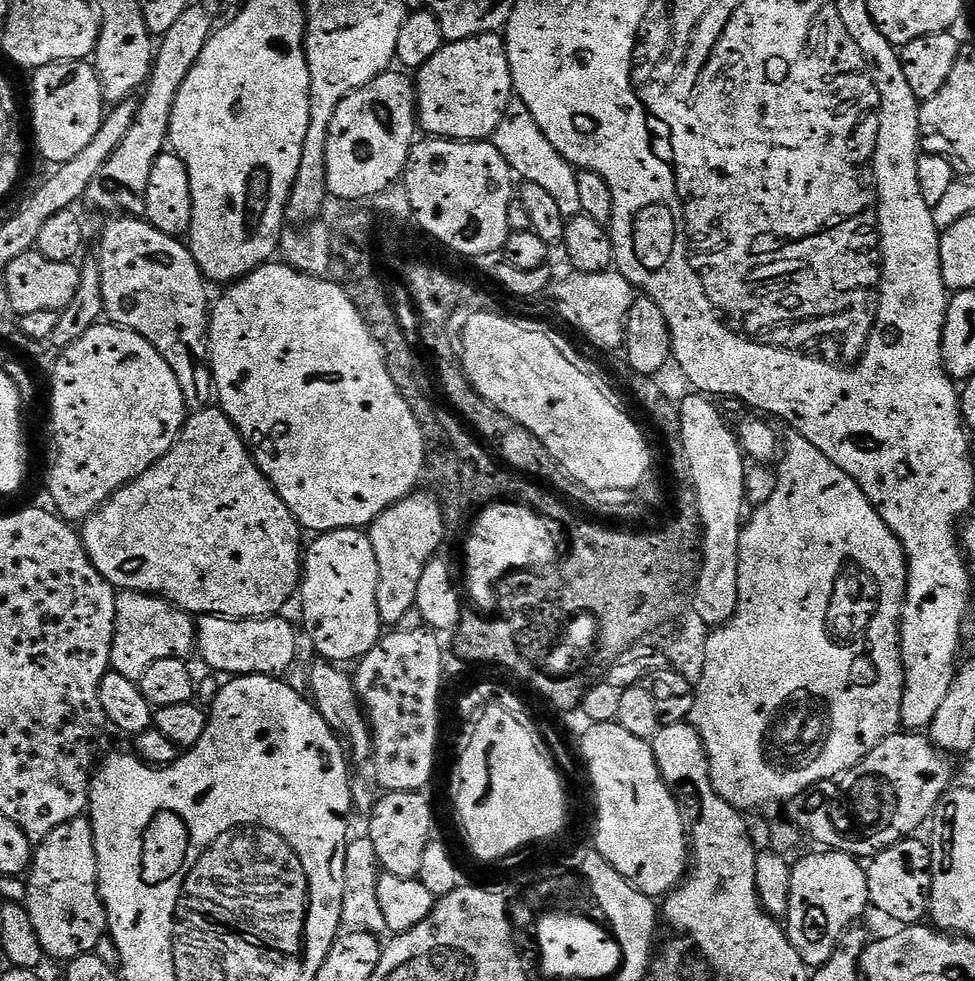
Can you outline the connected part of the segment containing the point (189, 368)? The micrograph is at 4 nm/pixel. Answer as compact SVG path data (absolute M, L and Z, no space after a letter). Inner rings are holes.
M120 214L109 220L112 221L105 226L104 233L100 236L100 257L98 257L100 273L102 274L104 316L107 317L111 323L118 324L121 328L128 328L130 331L139 334L142 338L146 338L146 342L150 342L154 346L154 350L158 350L158 354L162 354L162 358L166 358L166 362L170 366L170 370L174 370L174 378L178 378L178 386L182 390L182 398L184 399L185 409L187 409L189 413L200 412L204 408L209 407L214 400L212 362L208 355L208 321L210 319L210 299L208 300L207 286L209 287L209 285L206 283L206 277L204 273L201 272L200 267L194 262L192 251L189 250L187 243L185 243L183 239L162 234L162 230L158 230L144 218Z

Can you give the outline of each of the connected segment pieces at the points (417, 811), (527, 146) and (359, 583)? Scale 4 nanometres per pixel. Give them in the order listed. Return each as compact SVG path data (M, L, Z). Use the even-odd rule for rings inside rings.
M384 792L376 805L371 805L372 813L368 816L366 836L374 844L377 862L384 872L398 878L419 877L422 870L422 853L429 840L433 839L432 804L419 792Z
M513 98L508 103L506 114L502 122L498 122L498 130L490 138L490 143L498 150L498 154L502 154L502 158L506 158L513 173L521 181L543 187L554 198L554 203L560 207L565 218L581 215L582 201L578 195L577 169L573 168L569 160L562 158L562 154L558 154L554 146L550 146L550 138L542 134L542 126L534 122L534 114L526 110L519 98Z
M343 528L333 532L321 532L313 540L316 541L309 548L307 545L306 551L302 556L302 579L298 589L298 601L300 600L300 608L304 611L304 628L308 631L309 642L316 647L316 652L320 655L317 657L337 666L348 666L348 663L351 665L353 662L360 661L366 654L370 654L370 650L374 650L374 646L382 635L382 625L378 614L378 558L374 558L374 546L370 542L367 531L359 528Z

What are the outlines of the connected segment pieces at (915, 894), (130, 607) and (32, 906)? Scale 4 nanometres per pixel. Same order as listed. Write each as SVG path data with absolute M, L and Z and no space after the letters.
M905 838L882 850L877 856L867 861L868 874L868 902L873 909L877 908L884 916L889 916L900 926L918 924L927 921L932 907L932 854L933 849L928 848L920 838Z
M121 591L116 598L116 633L112 639L112 666L111 671L122 674L122 678L139 681L154 662L162 662L162 658L178 658L184 660L188 655L193 655L196 648L196 624L193 617L183 608L169 604L167 600L150 596L147 592Z
M79 816L58 826L58 830L50 830L48 837L35 845L32 867L26 879L28 893L23 905L30 914L30 923L34 926L34 934L38 934L38 942L45 957L49 961L67 962L95 953L98 942L108 932L108 912L100 899L100 871L96 861L91 819Z

